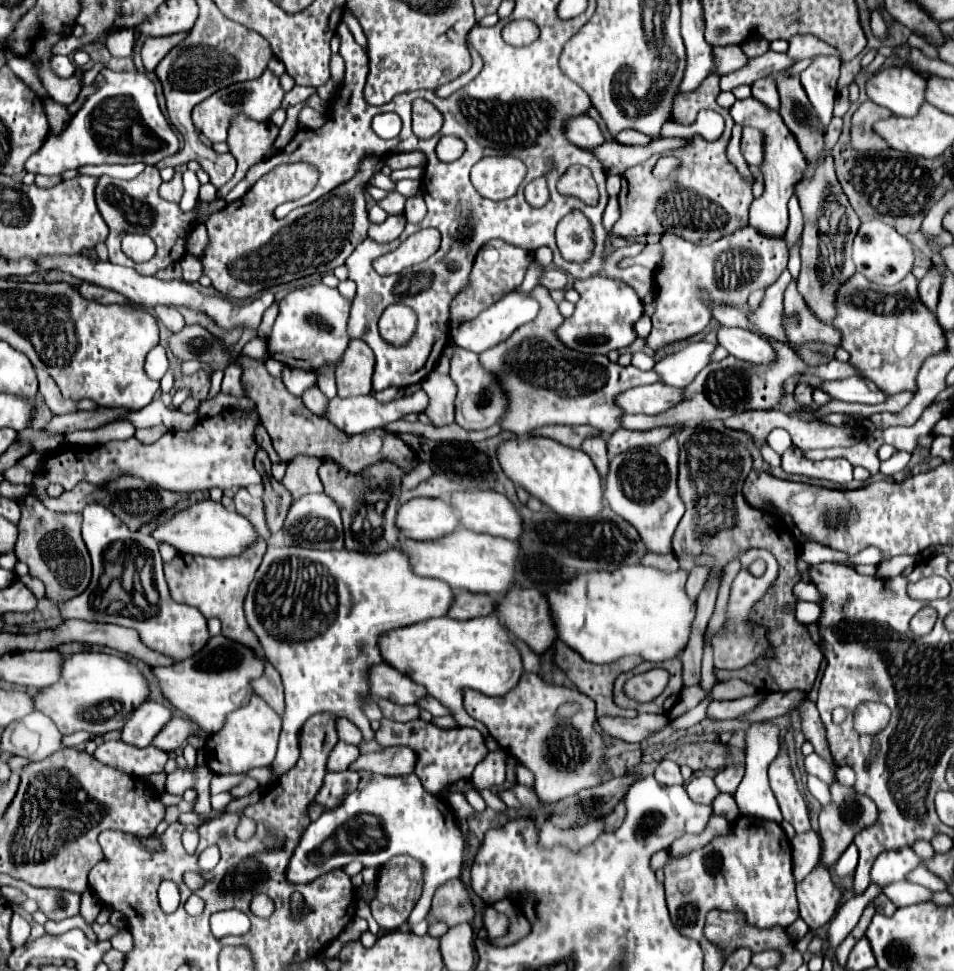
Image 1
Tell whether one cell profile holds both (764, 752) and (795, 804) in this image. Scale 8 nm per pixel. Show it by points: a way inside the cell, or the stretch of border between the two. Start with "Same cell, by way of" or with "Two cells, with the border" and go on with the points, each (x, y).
Two cells, with the border (779, 754), (768, 767), (768, 778), (784, 820)

